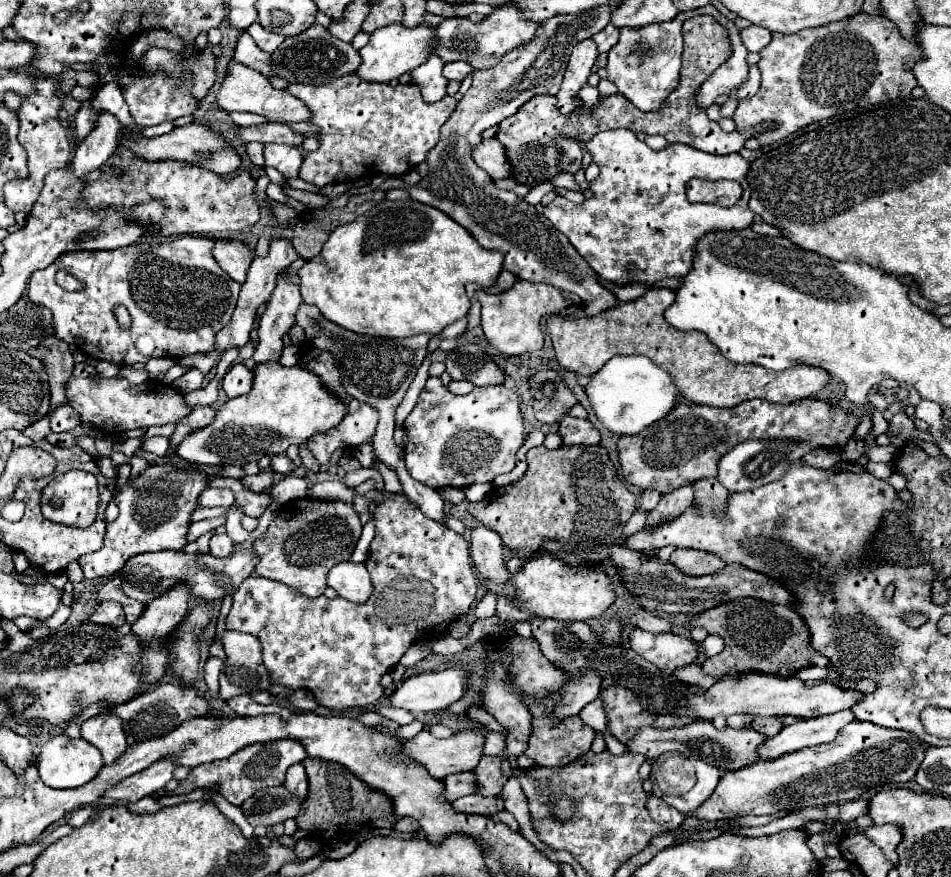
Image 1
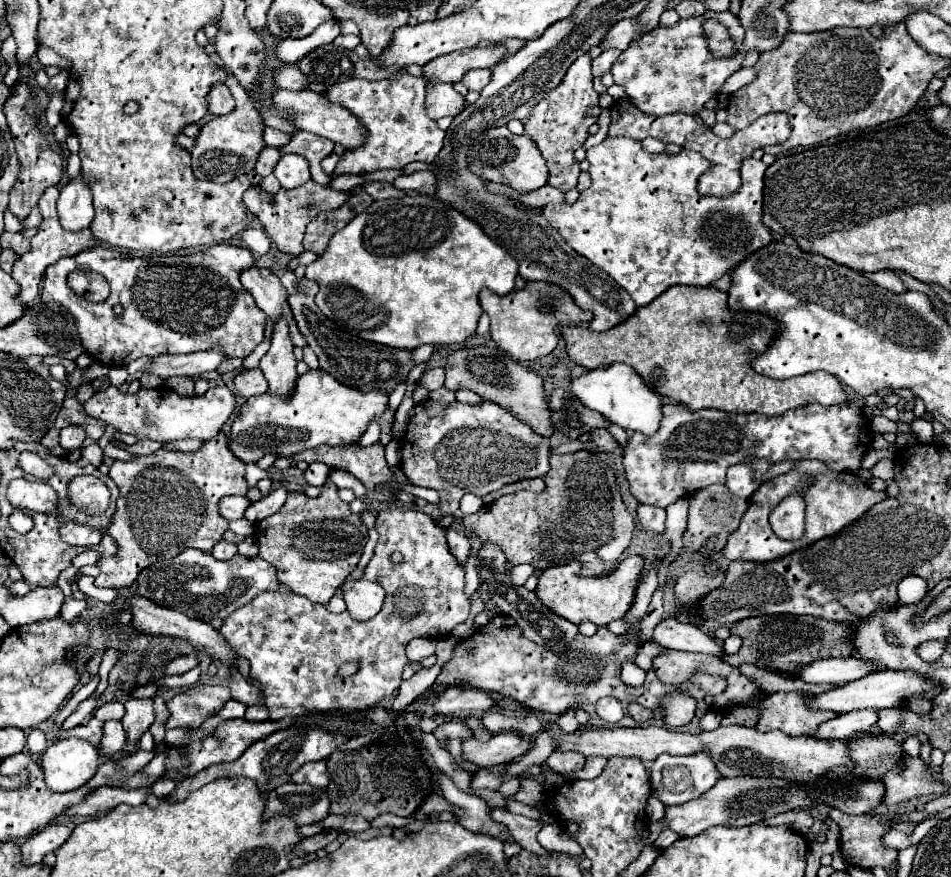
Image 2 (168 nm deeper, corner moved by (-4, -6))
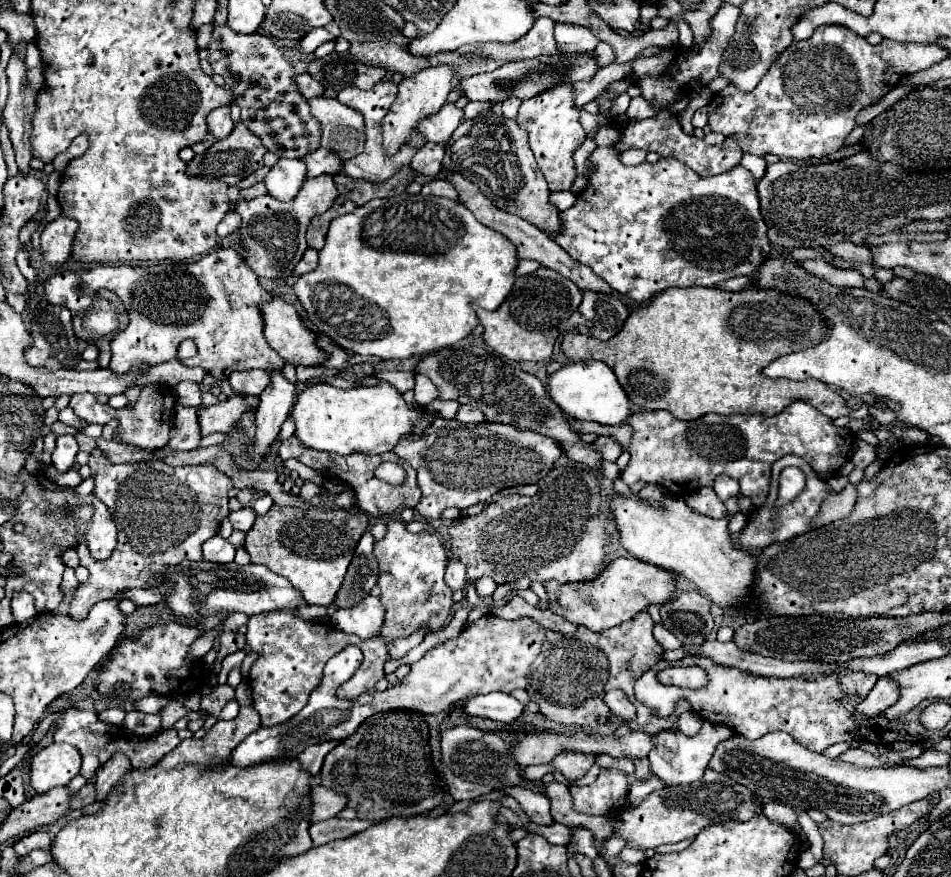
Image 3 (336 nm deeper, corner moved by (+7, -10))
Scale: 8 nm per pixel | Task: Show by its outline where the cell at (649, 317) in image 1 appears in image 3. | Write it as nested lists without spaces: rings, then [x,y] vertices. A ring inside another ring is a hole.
[[[668,288],[668,290],[664,290],[662,294],[656,294],[656,296],[650,300],[650,304],[634,308],[634,310],[630,312],[630,316],[626,318],[622,330],[620,330],[614,338],[610,338],[610,340],[606,340],[606,342],[598,342],[596,338],[582,336],[582,334],[578,334],[578,332],[568,332],[568,334],[564,336],[560,348],[562,348],[562,352],[566,354],[566,358],[568,358],[570,362],[602,360],[604,364],[608,364],[608,366],[614,370],[614,374],[618,376],[620,386],[626,390],[630,402],[632,402],[636,408],[642,408],[642,410],[668,410],[668,412],[672,412],[672,414],[674,414],[676,418],[680,418],[680,420],[696,420],[696,418],[700,418],[700,416],[704,416],[704,414],[710,414],[710,412],[714,412],[714,414],[728,414],[728,416],[732,416],[732,414],[762,414],[762,416],[774,416],[774,414],[780,414],[786,406],[790,406],[790,402],[796,402],[796,400],[806,400],[806,402],[810,402],[818,412],[826,414],[828,418],[840,418],[840,416],[848,416],[848,414],[850,414],[850,410],[848,410],[848,406],[846,406],[846,400],[844,400],[836,390],[832,390],[830,386],[826,386],[824,382],[816,382],[816,380],[794,382],[794,380],[784,380],[784,378],[782,378],[782,380],[770,380],[770,378],[766,378],[766,376],[762,374],[762,368],[768,366],[768,364],[776,358],[818,344],[818,342],[824,338],[822,324],[824,324],[822,318],[818,316],[818,312],[816,312],[806,300],[796,298],[796,296],[786,296],[786,294],[778,292],[778,290],[752,290],[752,288],[750,288],[750,290],[742,290],[742,292],[722,292],[722,290],[718,290],[718,288]]]

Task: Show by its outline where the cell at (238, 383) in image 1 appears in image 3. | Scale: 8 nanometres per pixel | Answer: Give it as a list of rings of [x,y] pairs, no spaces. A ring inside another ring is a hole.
[[[242,370],[230,374],[228,382],[236,396],[260,396],[270,382],[270,374],[266,370]]]

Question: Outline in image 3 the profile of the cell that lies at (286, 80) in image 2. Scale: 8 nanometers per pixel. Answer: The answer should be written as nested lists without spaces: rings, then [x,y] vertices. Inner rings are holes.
[[[298,74],[294,78],[294,84],[298,86],[298,92],[304,96],[304,98],[314,98],[314,96],[322,96],[324,88],[320,82],[316,82],[314,78],[310,78],[310,74]]]

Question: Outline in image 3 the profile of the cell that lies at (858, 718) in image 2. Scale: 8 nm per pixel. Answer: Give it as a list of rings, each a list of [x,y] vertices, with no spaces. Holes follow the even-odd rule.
[[[878,678],[876,686],[870,690],[868,698],[864,698],[856,706],[854,718],[856,720],[864,720],[864,718],[878,716],[882,710],[892,706],[896,700],[898,700],[898,686],[892,680],[888,680],[888,678]]]

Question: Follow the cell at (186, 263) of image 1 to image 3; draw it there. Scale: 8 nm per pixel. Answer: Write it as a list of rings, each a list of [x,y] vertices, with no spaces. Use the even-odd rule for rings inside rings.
[[[218,248],[208,252],[204,258],[192,262],[192,264],[178,264],[178,262],[158,262],[158,264],[118,264],[118,266],[94,266],[90,270],[66,270],[56,272],[54,276],[46,278],[44,282],[44,298],[50,304],[62,304],[66,306],[72,316],[84,314],[92,306],[92,296],[96,296],[98,290],[110,290],[114,292],[130,318],[124,332],[118,332],[110,342],[110,368],[116,374],[124,374],[140,364],[162,364],[178,358],[178,346],[182,340],[192,338],[196,342],[198,354],[190,360],[180,360],[184,366],[200,366],[206,372],[210,372],[218,380],[226,380],[230,374],[224,374],[228,370],[250,370],[250,368],[262,368],[270,370],[274,366],[282,368],[284,360],[268,346],[262,334],[262,316],[258,310],[260,302],[266,302],[270,294],[258,284],[258,276],[250,266],[246,266],[244,258],[234,248]],[[76,284],[88,284],[88,292],[78,292]]]

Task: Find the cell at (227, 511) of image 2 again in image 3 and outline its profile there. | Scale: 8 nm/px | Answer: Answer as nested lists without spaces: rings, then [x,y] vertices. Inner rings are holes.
[[[240,508],[236,512],[230,512],[228,514],[228,520],[232,522],[234,530],[242,530],[242,532],[248,532],[256,520],[256,514],[252,508]]]

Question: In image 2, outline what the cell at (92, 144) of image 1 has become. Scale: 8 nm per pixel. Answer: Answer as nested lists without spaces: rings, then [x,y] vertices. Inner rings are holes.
[[[81,176],[63,186],[57,200],[57,210],[63,230],[79,232],[83,228],[89,228],[95,210],[91,204],[91,190]]]

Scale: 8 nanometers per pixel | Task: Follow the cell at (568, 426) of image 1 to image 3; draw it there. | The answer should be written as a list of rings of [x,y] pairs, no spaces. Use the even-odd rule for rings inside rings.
[[[598,436],[592,444],[594,444],[596,450],[602,452],[602,458],[604,458],[604,460],[616,460],[616,458],[622,454],[620,444],[614,442],[614,440],[608,438],[608,436]]]

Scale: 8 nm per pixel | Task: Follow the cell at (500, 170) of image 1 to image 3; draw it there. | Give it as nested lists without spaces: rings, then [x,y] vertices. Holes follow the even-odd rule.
[[[494,112],[482,120],[462,120],[444,148],[446,156],[442,166],[470,178],[500,210],[516,214],[542,230],[560,230],[558,210],[548,204],[550,190],[528,146],[528,134],[516,120],[506,120]]]

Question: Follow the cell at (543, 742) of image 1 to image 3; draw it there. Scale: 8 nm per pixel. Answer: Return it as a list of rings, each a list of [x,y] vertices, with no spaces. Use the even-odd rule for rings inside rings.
[[[558,754],[552,760],[552,766],[558,772],[562,772],[568,780],[582,778],[592,764],[594,764],[594,756],[584,756],[584,754]]]

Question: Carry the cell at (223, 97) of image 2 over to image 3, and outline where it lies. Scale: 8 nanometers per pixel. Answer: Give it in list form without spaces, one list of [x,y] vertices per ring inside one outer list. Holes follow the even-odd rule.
[[[230,106],[214,108],[214,110],[206,116],[206,122],[208,122],[208,130],[214,134],[216,140],[226,138],[226,134],[230,134],[230,130],[234,128],[234,122],[232,122],[232,118],[230,118]]]

